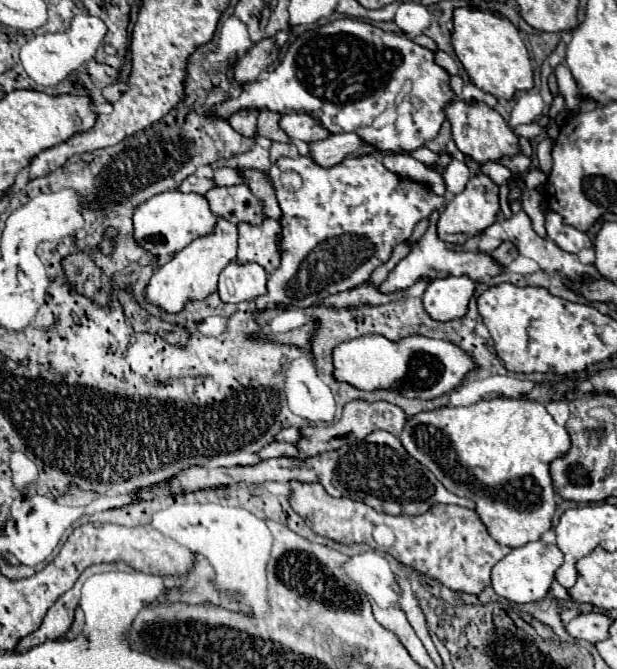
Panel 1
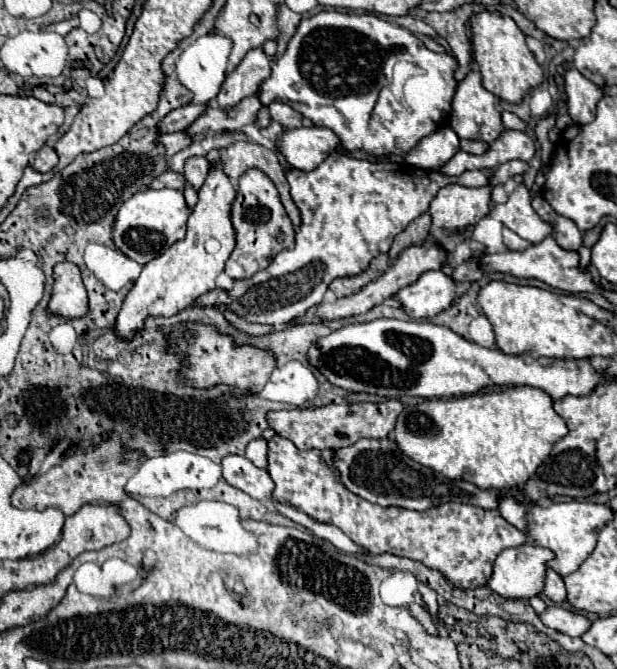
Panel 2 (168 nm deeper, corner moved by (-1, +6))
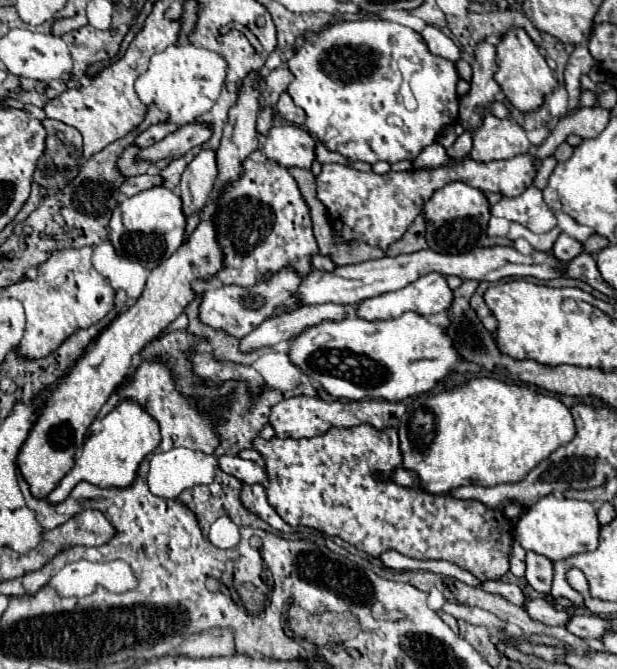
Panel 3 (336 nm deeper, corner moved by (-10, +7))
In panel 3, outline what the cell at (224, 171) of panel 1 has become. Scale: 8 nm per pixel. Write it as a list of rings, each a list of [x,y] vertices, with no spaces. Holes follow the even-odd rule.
[[[202,150],[184,170],[180,182],[180,200],[184,216],[202,212],[218,182],[216,150]]]

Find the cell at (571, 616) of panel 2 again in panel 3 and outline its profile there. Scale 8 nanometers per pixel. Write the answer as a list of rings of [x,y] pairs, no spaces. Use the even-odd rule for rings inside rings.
[[[526,598],[524,610],[536,622],[542,622],[542,624],[548,624],[548,626],[566,626],[568,612],[556,610],[556,606],[552,606],[544,598]]]

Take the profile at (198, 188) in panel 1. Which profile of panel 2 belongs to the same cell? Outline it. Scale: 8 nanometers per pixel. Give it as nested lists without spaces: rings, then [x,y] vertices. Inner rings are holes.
[[[167,171],[161,177],[157,177],[157,181],[153,181],[151,187],[153,189],[163,189],[163,187],[185,189],[185,175],[183,173],[175,173],[175,171]]]

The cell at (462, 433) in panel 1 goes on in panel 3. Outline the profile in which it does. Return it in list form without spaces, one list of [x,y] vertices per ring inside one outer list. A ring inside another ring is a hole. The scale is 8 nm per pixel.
[[[472,378],[438,394],[418,396],[402,416],[398,434],[404,468],[418,476],[418,484],[424,492],[442,496],[450,494],[458,486],[468,486],[470,482],[480,486],[498,486],[524,480],[536,464],[576,436],[576,426],[570,410],[556,396],[532,392],[526,386],[506,384],[494,378]]]

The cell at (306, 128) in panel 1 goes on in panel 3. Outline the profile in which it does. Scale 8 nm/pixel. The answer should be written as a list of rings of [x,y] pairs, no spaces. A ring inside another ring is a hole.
[[[284,92],[284,94],[280,96],[280,100],[278,100],[278,104],[276,104],[276,110],[278,110],[288,122],[298,124],[298,126],[304,124],[306,114],[302,112],[302,108],[298,108],[298,106],[292,102],[292,98],[290,98],[288,92]]]

